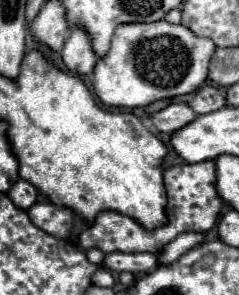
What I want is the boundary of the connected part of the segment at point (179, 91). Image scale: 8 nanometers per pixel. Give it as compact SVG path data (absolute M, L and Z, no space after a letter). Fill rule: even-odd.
M123 23L115 29L111 49L99 57L93 69L93 89L103 105L143 107L157 99L193 93L207 79L209 59L215 51L211 39L193 35L183 25L167 23Z

